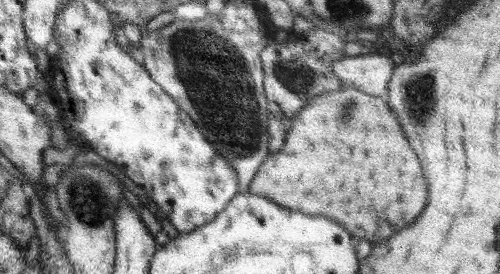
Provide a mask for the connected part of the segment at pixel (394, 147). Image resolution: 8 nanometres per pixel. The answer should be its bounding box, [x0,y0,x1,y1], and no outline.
[248,86,427,246]

